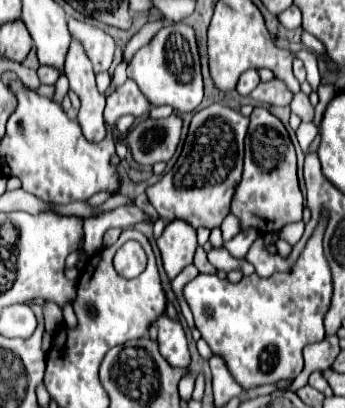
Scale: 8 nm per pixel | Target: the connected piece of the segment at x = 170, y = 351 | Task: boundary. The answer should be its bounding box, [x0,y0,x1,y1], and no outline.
[156,313,190,367]

